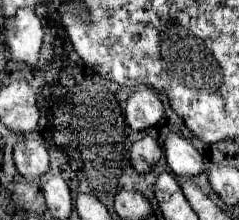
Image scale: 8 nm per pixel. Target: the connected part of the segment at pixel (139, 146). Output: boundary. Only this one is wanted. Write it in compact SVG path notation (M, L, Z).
M144 136L136 140L130 148L130 164L138 172L150 172L150 168L158 162L160 156L162 156L162 148L152 136Z

